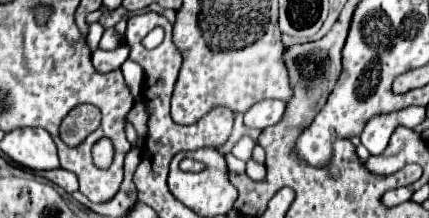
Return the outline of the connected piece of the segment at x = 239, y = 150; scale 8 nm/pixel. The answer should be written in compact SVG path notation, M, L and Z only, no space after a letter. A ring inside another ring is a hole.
M243 137L235 147L233 147L233 155L237 159L243 159L243 161L249 161L251 159L251 153L253 153L253 147L255 147L255 141L251 137Z

